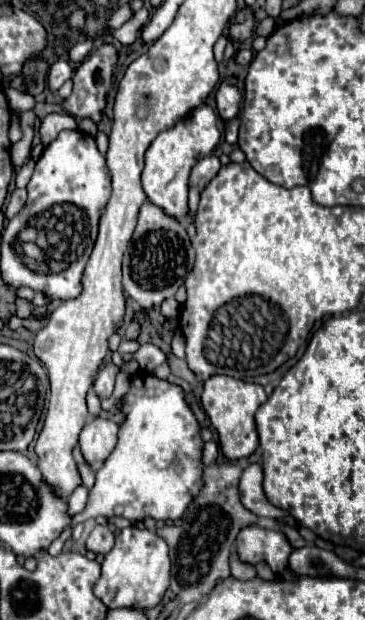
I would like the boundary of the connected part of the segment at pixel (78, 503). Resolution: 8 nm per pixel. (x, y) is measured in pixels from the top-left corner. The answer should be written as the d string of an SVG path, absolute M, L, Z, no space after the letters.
M78 486L67 501L68 513L70 516L81 513L87 504L88 489L85 486Z

